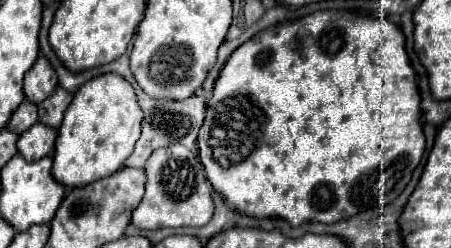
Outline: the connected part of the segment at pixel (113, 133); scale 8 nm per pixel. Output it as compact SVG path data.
M114 73L94 77L84 83L74 95L64 113L64 121L58 127L54 147L54 179L66 187L88 185L110 173L116 173L134 151L140 137L142 109L136 103L130 83Z

